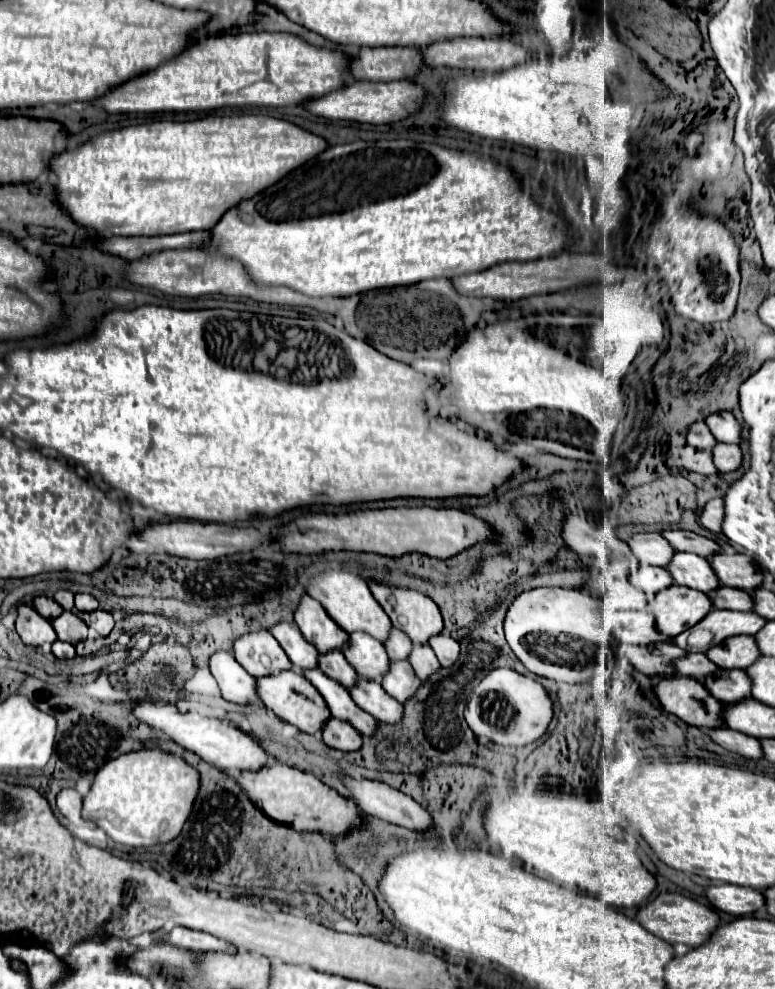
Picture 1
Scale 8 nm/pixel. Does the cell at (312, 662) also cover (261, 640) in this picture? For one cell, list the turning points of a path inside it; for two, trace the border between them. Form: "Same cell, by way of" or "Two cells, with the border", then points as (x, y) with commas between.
Two cells, with the border (270, 632), (286, 652), (288, 659), (290, 659), (293, 665), (293, 670)

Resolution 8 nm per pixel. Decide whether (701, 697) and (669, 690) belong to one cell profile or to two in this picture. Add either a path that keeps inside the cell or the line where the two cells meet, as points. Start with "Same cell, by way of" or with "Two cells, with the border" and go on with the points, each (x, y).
Same cell, by way of (698, 692)

